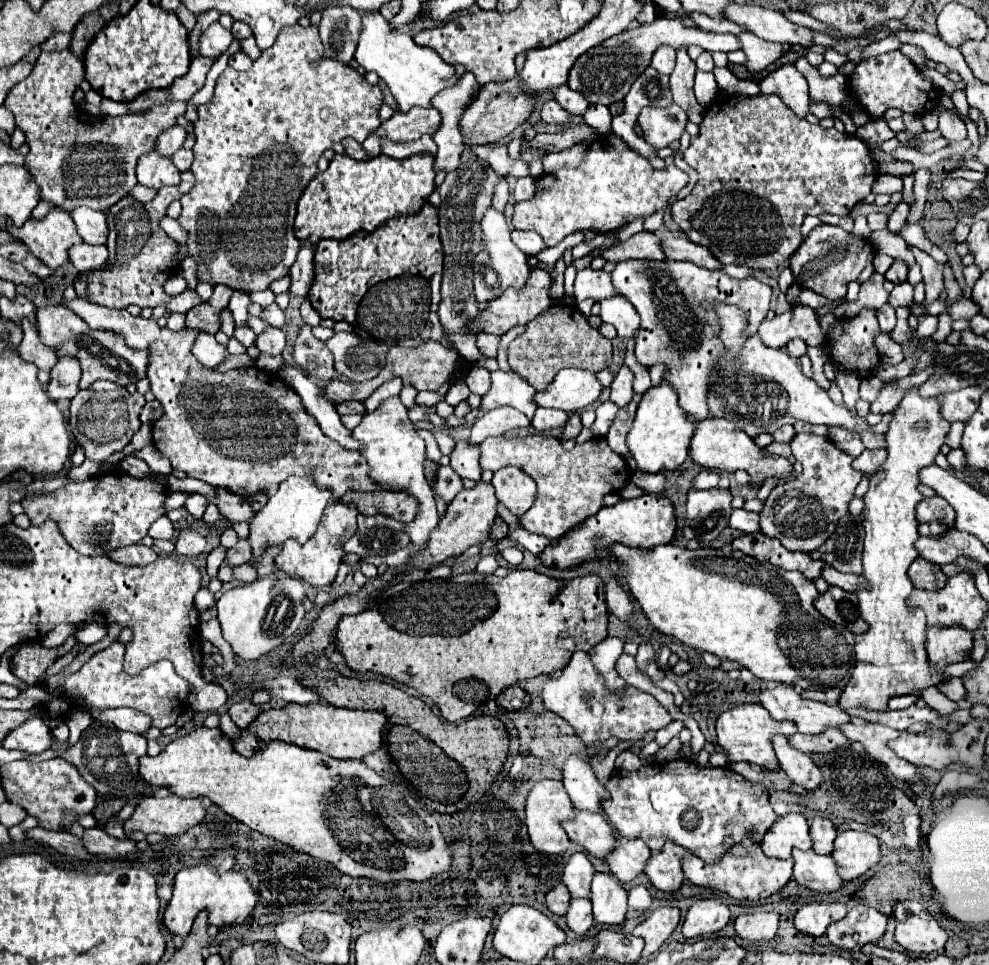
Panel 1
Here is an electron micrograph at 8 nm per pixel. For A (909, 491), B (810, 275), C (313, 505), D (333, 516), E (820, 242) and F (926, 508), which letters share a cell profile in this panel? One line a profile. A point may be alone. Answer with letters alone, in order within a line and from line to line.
A
B E
C
D
F

